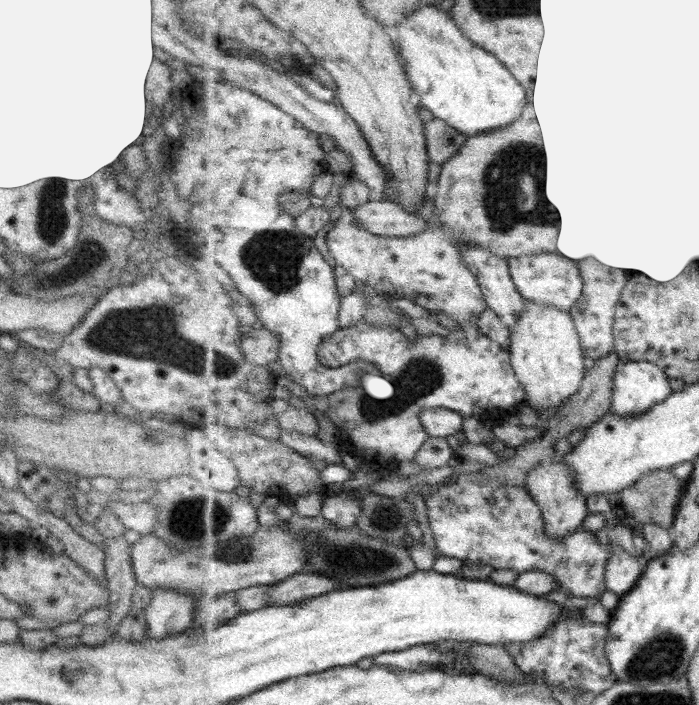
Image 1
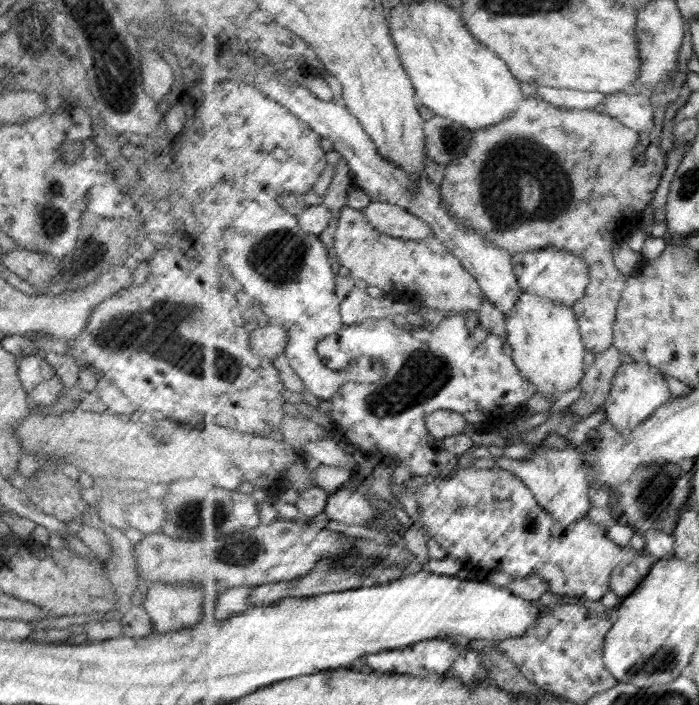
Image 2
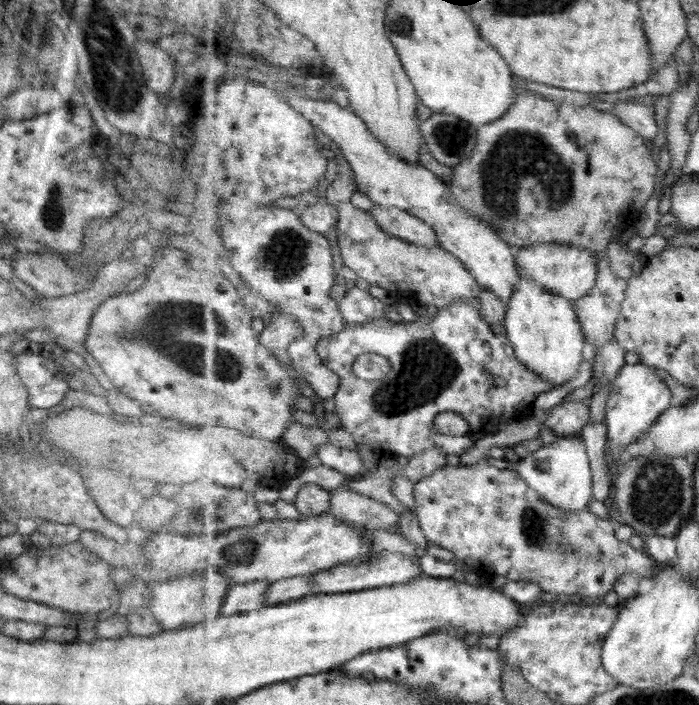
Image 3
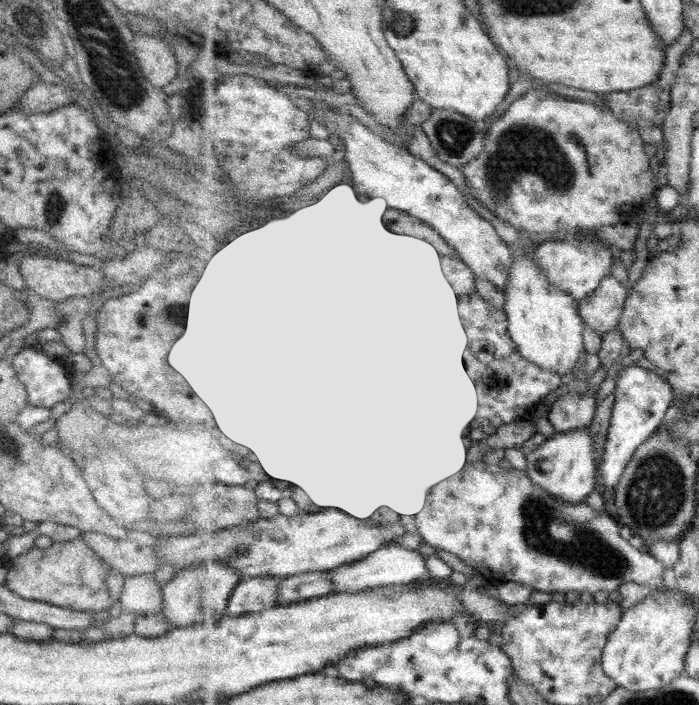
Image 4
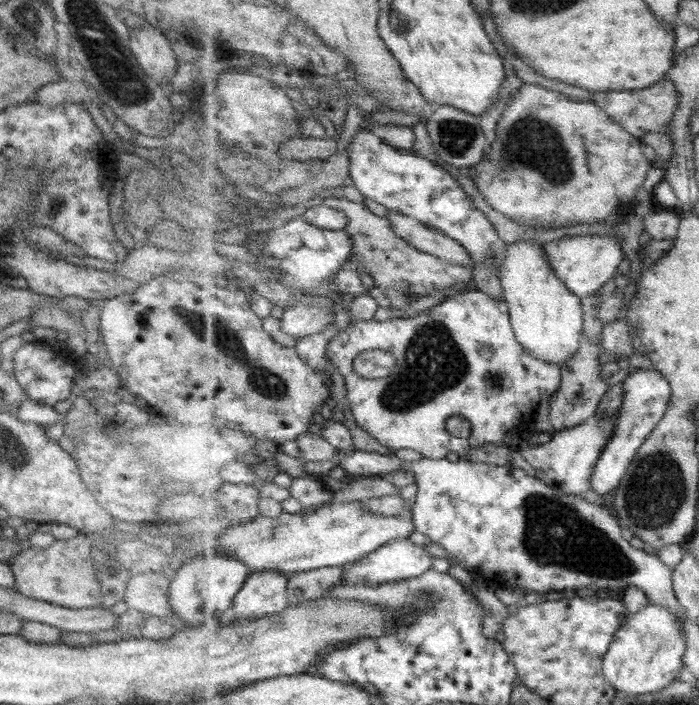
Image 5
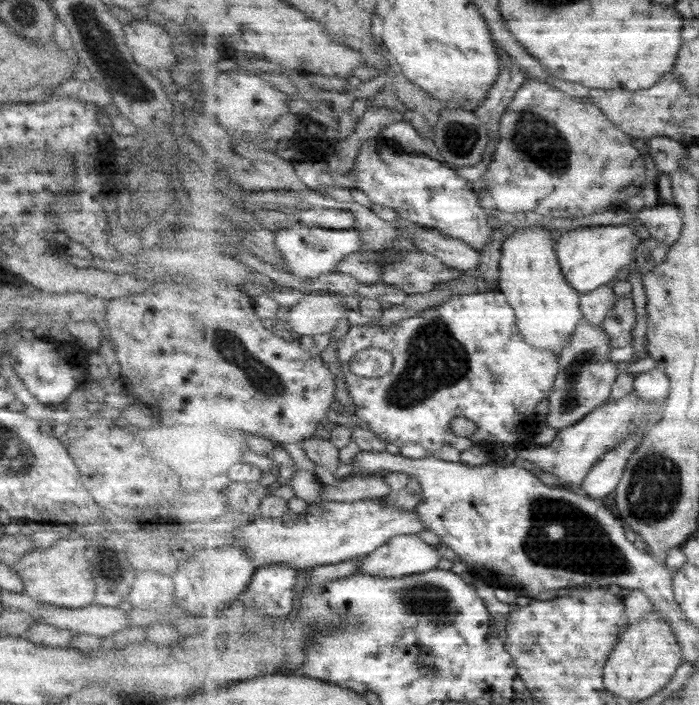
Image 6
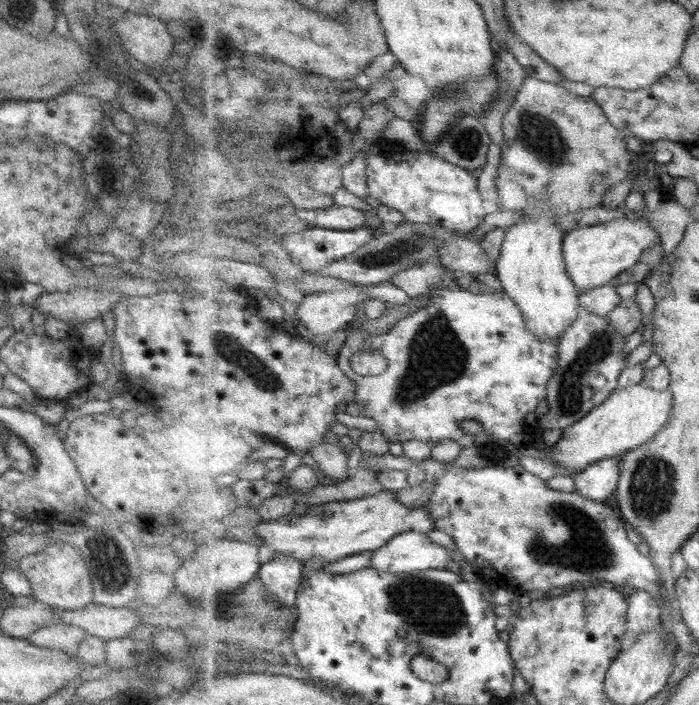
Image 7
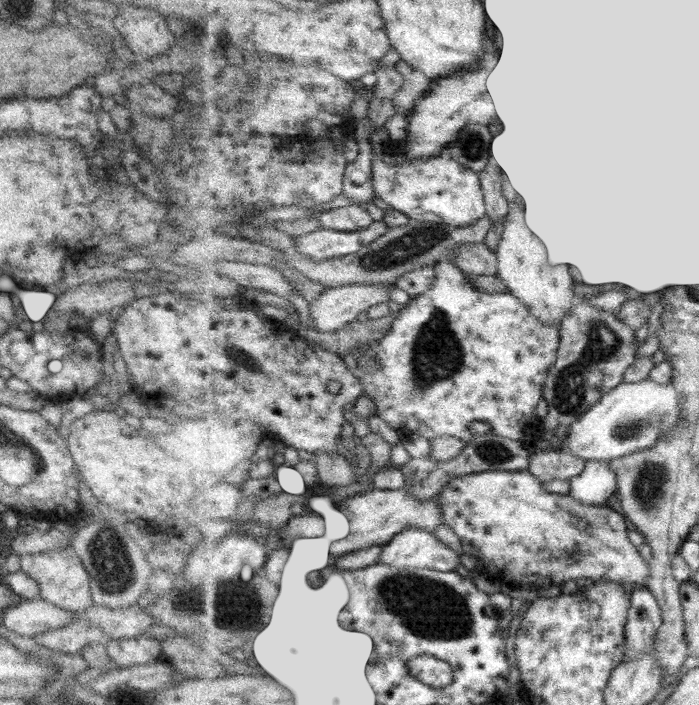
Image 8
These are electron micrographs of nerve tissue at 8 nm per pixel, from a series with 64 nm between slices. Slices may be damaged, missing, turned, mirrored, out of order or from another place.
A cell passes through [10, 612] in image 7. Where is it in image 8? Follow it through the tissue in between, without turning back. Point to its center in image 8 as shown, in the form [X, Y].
[28, 617]

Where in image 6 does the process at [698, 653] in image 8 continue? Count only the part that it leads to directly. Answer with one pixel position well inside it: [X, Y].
[693, 593]

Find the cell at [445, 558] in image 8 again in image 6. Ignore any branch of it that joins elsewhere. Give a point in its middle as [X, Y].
[406, 555]

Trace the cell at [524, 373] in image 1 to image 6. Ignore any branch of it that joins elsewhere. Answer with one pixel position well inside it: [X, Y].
[549, 309]

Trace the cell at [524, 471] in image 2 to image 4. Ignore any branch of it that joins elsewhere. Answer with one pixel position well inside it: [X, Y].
[565, 465]

